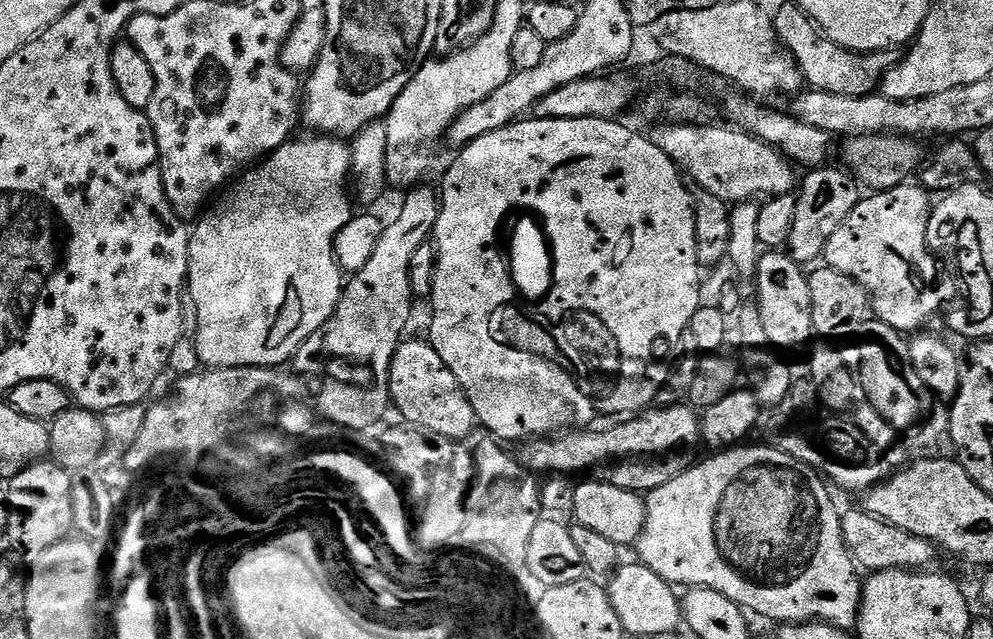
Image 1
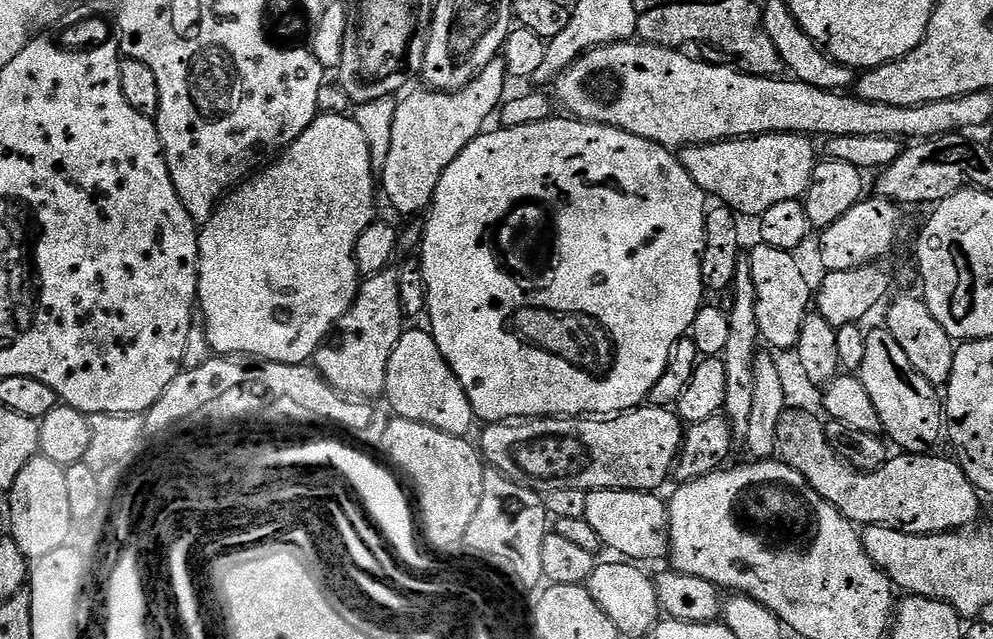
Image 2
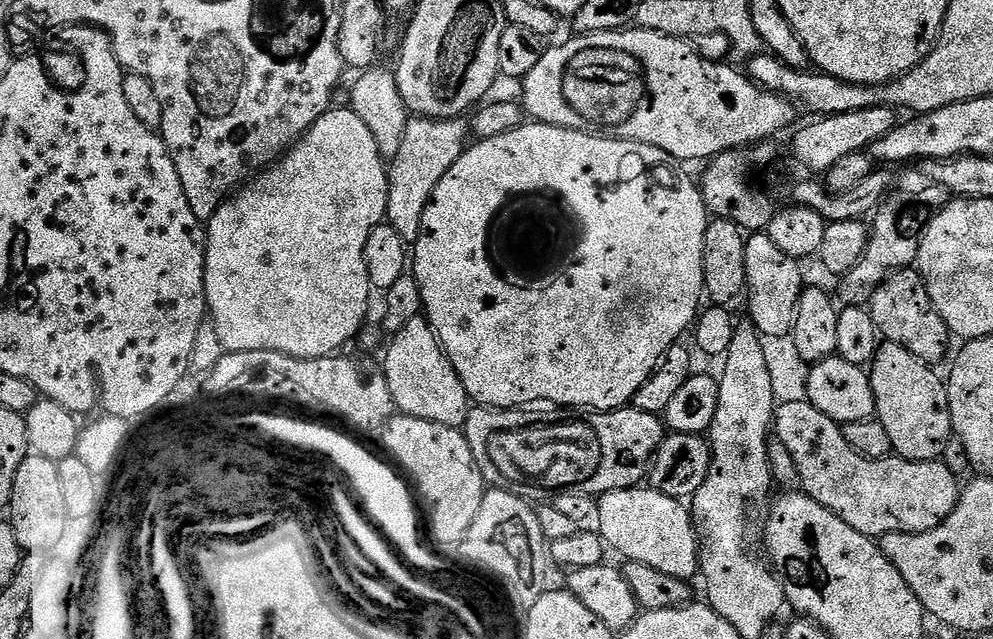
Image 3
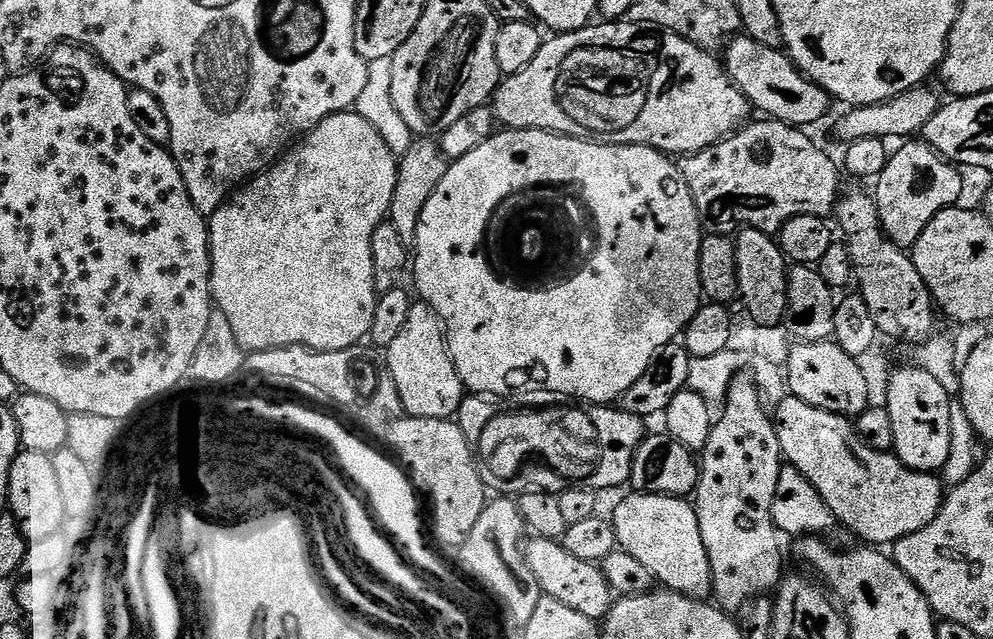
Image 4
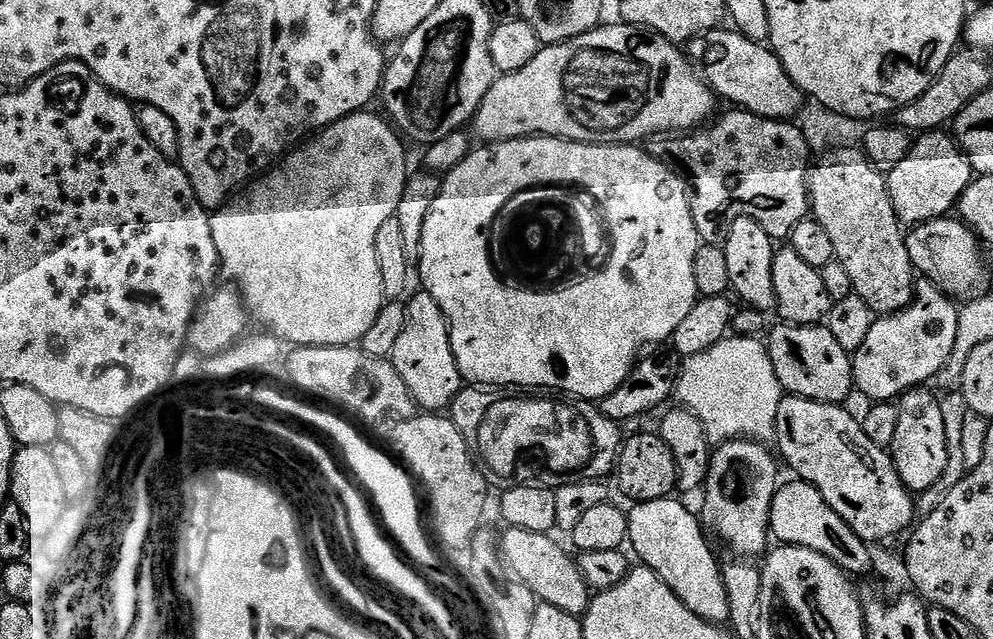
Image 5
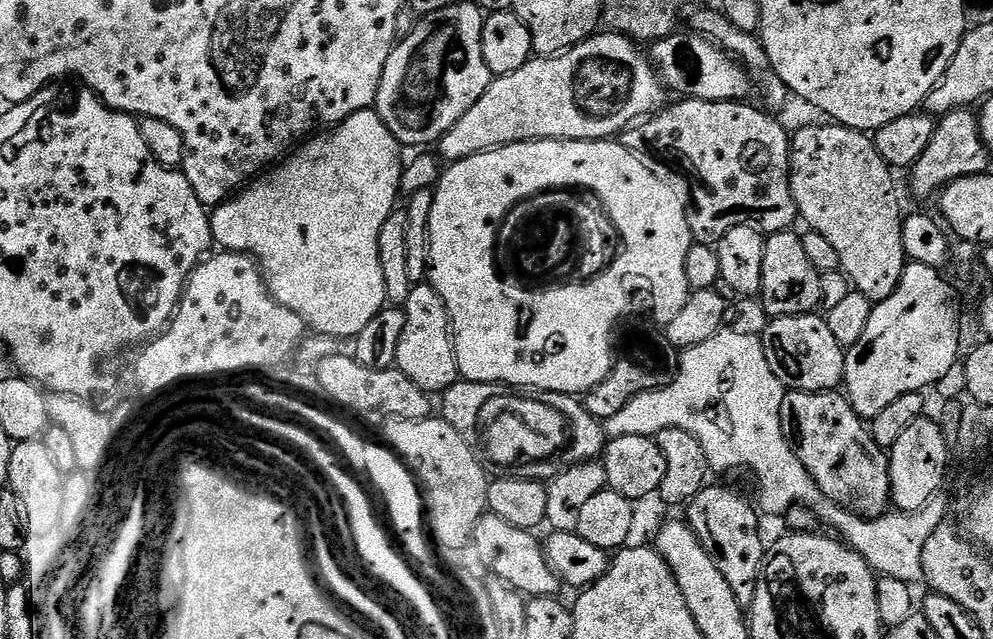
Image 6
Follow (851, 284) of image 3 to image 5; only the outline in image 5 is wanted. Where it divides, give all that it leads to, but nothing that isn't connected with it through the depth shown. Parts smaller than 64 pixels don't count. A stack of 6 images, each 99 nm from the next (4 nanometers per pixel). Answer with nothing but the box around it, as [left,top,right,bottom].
[886,130,974,226]

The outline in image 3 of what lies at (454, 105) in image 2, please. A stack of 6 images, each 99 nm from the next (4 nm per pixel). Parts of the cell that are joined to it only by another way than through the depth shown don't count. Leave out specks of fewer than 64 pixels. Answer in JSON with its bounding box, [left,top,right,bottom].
[387,116,470,242]

